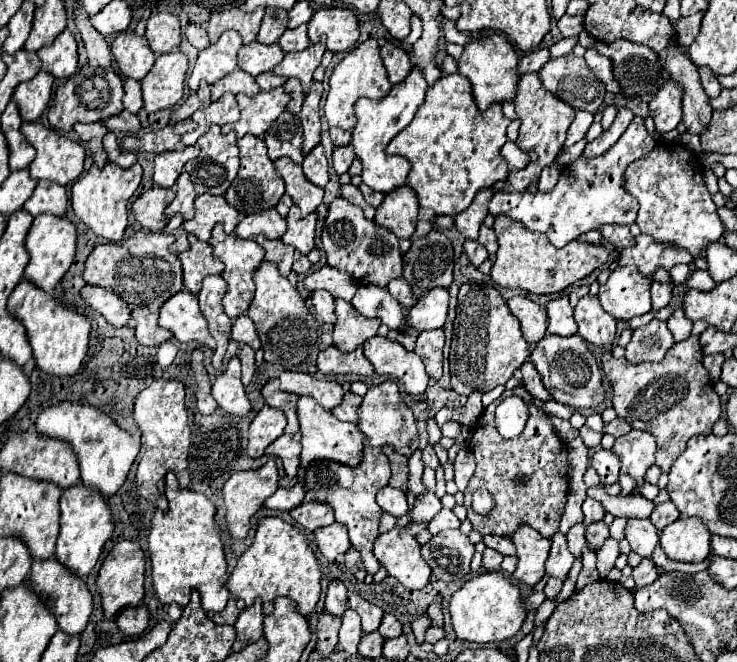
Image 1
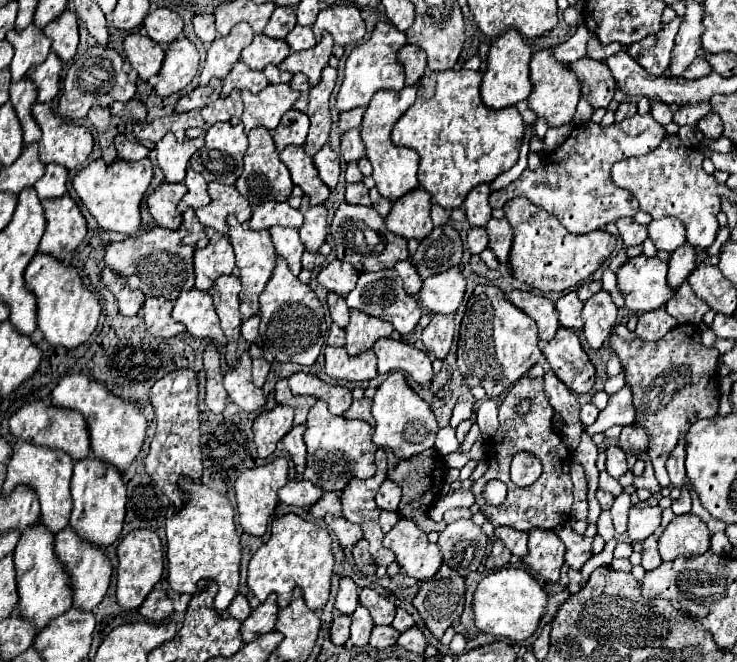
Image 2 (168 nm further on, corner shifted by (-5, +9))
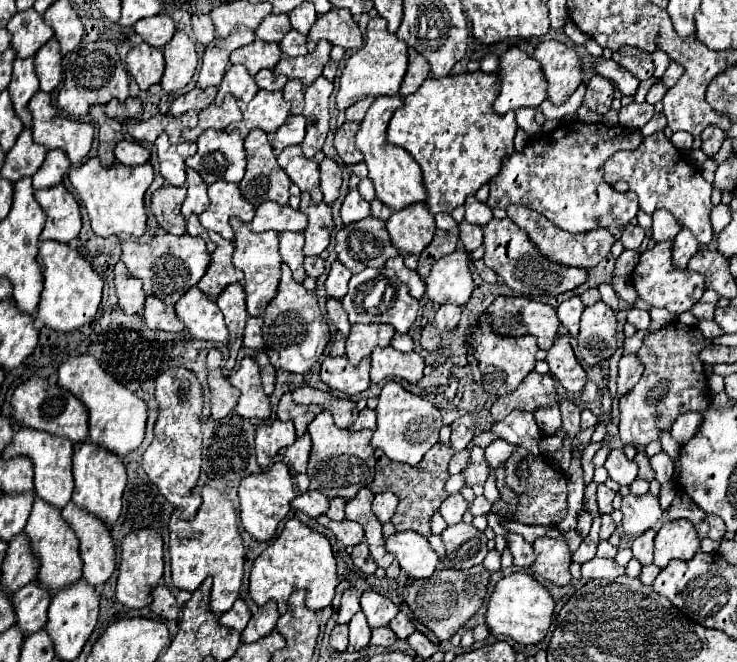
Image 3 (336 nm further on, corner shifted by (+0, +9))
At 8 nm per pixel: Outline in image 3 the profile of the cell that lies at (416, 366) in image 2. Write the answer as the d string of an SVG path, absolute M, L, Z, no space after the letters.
M392 346L374 348L370 378L374 384L388 378L404 378L408 382L418 382L422 378L424 358L416 352L398 352Z

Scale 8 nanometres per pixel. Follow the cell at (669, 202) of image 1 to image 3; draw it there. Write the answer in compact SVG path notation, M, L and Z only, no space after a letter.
M656 132L642 140L642 144L636 150L628 152L616 152L606 164L604 164L604 180L608 184L614 184L618 180L626 180L630 190L638 194L640 208L646 214L654 214L658 208L666 208L674 214L674 218L694 232L696 240L700 244L708 244L712 240L712 224L710 224L710 192L712 184L708 184L700 168L692 162L692 158L674 148L674 144L664 136L664 132Z

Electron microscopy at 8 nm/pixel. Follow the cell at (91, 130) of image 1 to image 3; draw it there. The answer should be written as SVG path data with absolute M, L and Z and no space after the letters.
M92 106L90 116L98 128L98 158L102 166L112 166L114 146L122 140L122 124L114 118L108 118L102 106Z

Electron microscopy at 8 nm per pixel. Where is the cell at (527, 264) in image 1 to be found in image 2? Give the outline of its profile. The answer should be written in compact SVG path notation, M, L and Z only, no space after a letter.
M513 198L503 206L507 222L513 226L513 244L509 254L511 276L541 292L567 290L591 276L615 250L615 236L595 230L583 236L567 232L555 216L533 206L527 198Z

